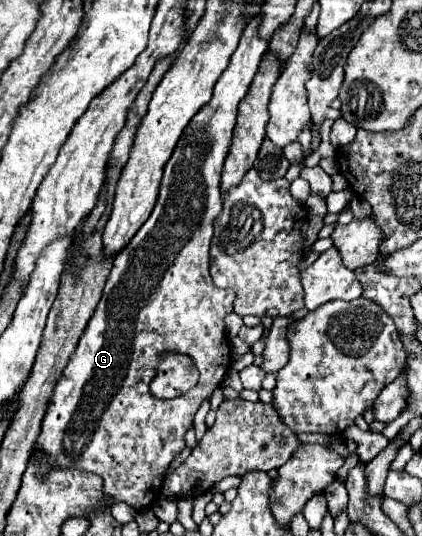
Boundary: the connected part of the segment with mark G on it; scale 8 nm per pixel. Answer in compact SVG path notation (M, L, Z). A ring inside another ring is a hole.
M253 17L245 27L239 47L231 55L227 69L213 89L211 101L185 127L169 163L165 165L161 191L153 213L127 243L125 251L121 251L121 255L117 255L113 261L101 303L89 319L89 327L85 327L85 335L81 335L81 343L77 343L77 351L73 353L73 359L69 359L49 399L41 433L33 449L41 451L41 459L37 459L39 479L45 477L45 471L53 471L53 467L91 471L105 479L103 501L107 505L123 501L135 511L149 509L161 495L165 471L185 449L185 431L193 425L199 405L213 393L215 387L221 385L231 365L231 349L229 339L225 337L223 319L233 311L235 291L213 285L209 275L209 245L213 237L213 221L221 213L223 203L219 181L223 161L231 145L237 105L247 95L259 61L267 51L267 41L259 37L257 23L259 19ZM161 351L177 351L191 357L201 375L199 385L177 399L161 401L151 397L149 383L155 377Z

